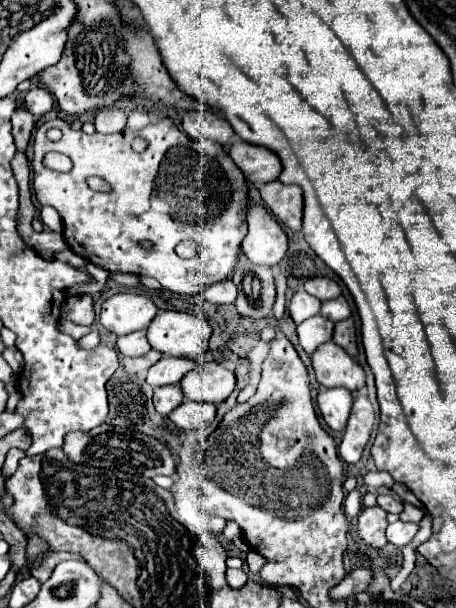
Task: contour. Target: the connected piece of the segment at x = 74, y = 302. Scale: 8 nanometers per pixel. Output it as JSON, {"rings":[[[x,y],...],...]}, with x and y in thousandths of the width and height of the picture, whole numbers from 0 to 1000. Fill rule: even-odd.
{"rings":[[[197,484],[184,487],[154,487],[136,500],[136,523],[180,533],[180,536],[202,536],[206,530],[206,507],[202,507],[202,490]]]}

